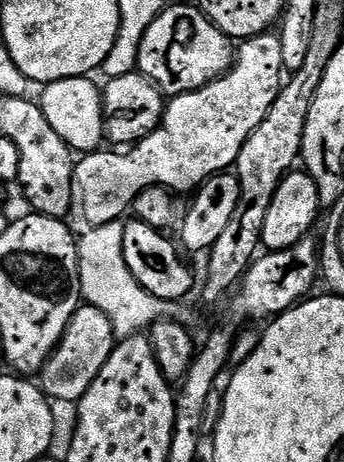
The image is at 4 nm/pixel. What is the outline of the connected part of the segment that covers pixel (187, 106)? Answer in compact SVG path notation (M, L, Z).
M274 33L253 35L237 48L236 62L229 71L213 83L206 84L199 91L189 91L175 95L165 104L162 121L150 135L145 135L121 155L121 150L99 149L83 154L74 164L72 181L73 210L90 227L99 227L105 223L121 220L122 210L131 206L132 200L148 187L165 187L171 193L178 191L193 192L206 179L213 175L229 172L237 164L240 149L248 141L251 133L258 128L260 121L266 119L268 109L276 101L278 92L284 86L284 61L281 41Z

